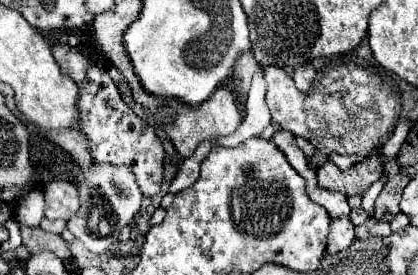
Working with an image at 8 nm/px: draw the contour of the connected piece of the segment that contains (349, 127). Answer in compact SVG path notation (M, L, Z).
M363 38L359 48L353 52L317 58L315 66L317 80L309 92L299 92L293 84L293 78L283 68L263 68L267 80L267 106L273 120L283 130L289 130L293 136L307 138L315 148L323 146L325 156L341 170L346 170L365 156L375 154L393 134L401 108L399 94L393 90L391 78L375 62L367 38Z

